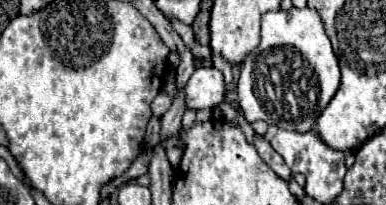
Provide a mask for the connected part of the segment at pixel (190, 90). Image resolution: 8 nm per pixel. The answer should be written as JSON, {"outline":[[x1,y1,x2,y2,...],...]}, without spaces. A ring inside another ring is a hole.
{"outline":[[197,68,187,80,183,92,187,108,213,108,225,100,223,74,217,68]]}

